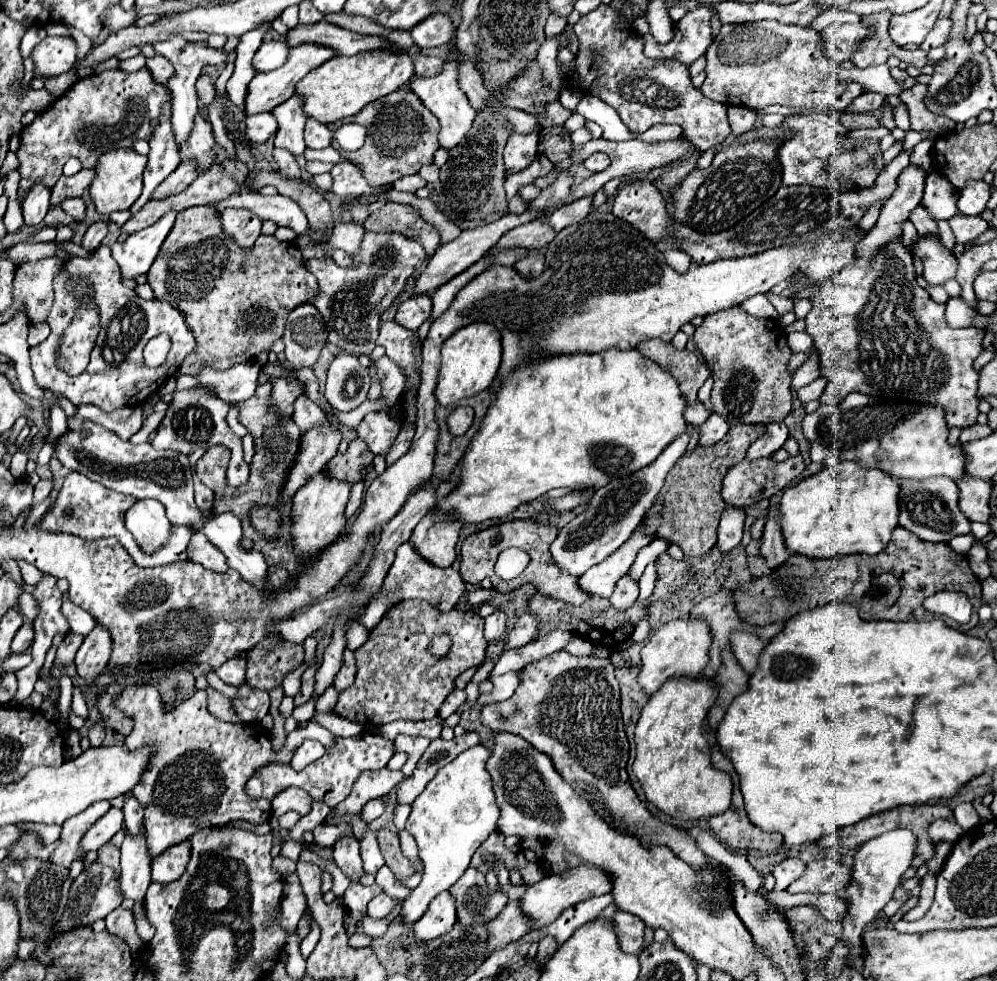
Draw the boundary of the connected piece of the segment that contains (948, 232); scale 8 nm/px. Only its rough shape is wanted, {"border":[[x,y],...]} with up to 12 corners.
{"border":[[948,221],[936,223],[942,244],[952,252],[956,241]]}

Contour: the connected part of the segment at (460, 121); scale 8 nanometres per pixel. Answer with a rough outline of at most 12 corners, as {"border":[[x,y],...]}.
{"border":[[458,61],[410,89],[440,121],[440,147],[470,131],[474,107],[458,85]]}

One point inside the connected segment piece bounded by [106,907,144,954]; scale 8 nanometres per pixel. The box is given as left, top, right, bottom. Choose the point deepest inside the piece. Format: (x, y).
(120, 922)

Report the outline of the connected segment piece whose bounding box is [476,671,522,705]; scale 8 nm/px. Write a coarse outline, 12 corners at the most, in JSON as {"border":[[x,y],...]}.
{"border":[[522,671],[492,677],[494,691],[476,703],[490,705],[512,697]]}

